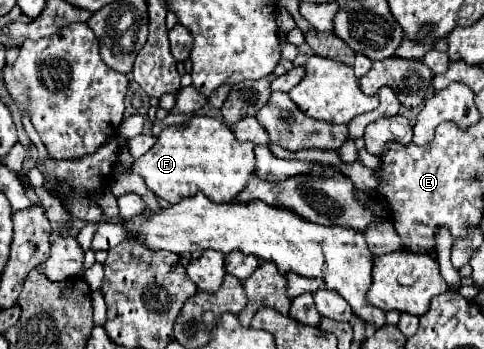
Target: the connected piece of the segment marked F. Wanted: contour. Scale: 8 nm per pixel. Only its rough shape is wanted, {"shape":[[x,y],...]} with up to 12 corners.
{"shape":[[209,116],[167,126],[133,162],[153,194],[233,202],[251,142]]}

